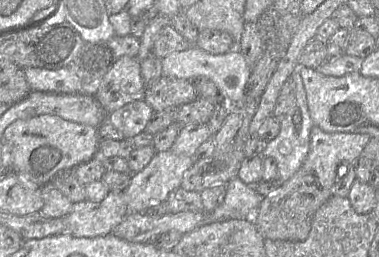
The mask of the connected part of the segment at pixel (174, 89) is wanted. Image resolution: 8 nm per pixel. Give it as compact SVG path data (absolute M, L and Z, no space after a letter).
M162 75L146 87L144 100L154 110L177 109L198 97L194 82Z

